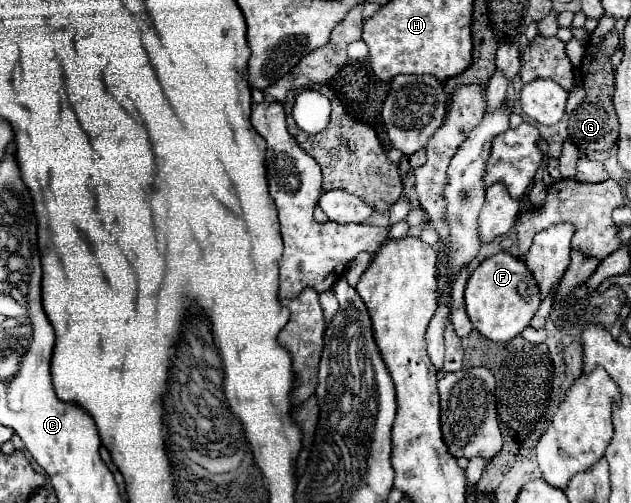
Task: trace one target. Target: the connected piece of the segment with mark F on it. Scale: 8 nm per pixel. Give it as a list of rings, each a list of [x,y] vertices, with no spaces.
[[[499,252],[477,266],[467,280],[465,302],[473,326],[493,342],[509,342],[521,334],[541,304],[539,288],[533,276],[529,276],[525,264],[509,252]]]

